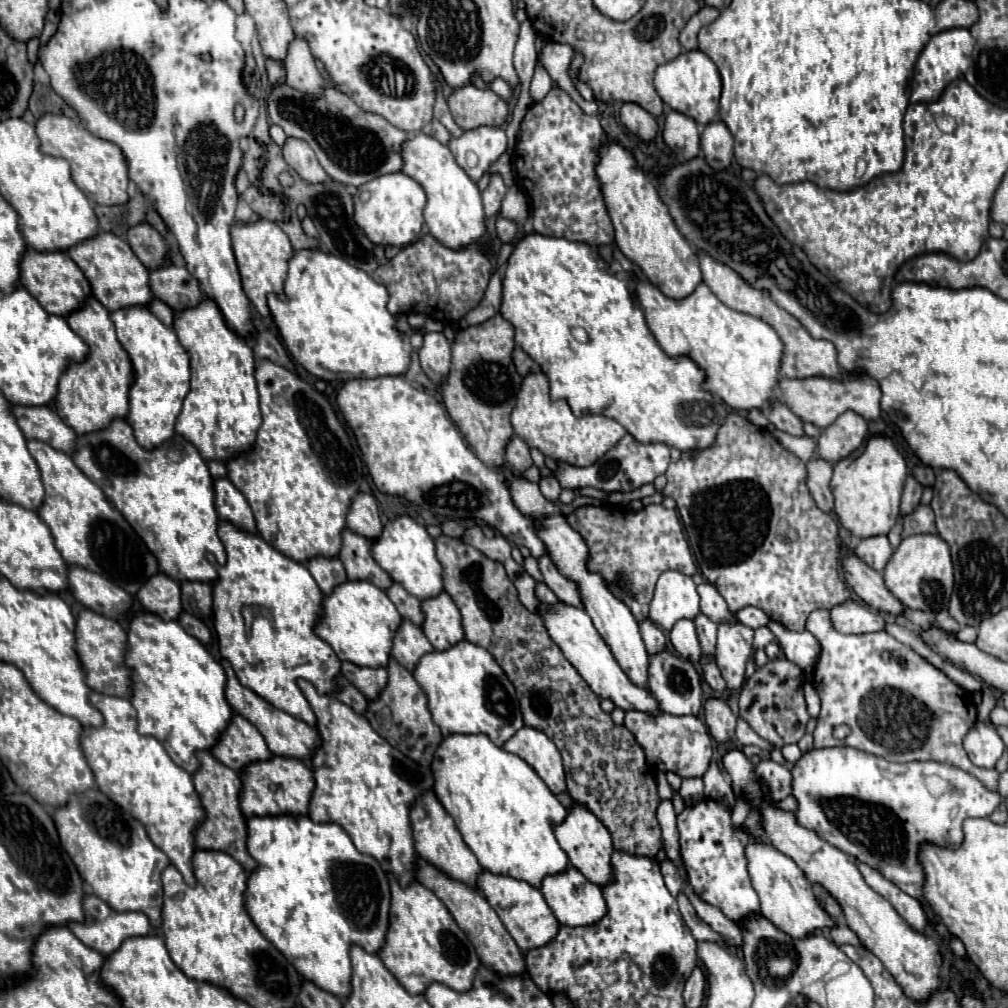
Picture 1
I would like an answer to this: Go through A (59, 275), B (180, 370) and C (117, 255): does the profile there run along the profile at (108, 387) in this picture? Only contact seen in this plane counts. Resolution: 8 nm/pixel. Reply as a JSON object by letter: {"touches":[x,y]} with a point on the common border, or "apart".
{"A":{"touches":[78,307]},"B":{"touches":[128,358]},"C":{"touches":[100,303]}}

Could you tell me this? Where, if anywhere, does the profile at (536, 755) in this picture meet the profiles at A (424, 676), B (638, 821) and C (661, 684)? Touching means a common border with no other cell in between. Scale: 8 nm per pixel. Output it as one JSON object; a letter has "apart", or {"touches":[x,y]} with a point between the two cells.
{"A":{"touches":[513,734]},"B":{"touches":[555,747]},"C":"apart"}

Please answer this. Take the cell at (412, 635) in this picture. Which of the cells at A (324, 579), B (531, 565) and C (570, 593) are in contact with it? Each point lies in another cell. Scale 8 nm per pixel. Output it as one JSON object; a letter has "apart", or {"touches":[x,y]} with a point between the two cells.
{"A":"apart","B":"apart","C":"apart"}

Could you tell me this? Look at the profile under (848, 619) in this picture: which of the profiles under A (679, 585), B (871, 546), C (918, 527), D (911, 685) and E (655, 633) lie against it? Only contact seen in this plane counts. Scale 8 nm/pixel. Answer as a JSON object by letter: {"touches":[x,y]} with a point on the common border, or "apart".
{"A":"apart","B":"apart","C":"apart","D":{"touches":[848,633]},"E":"apart"}

